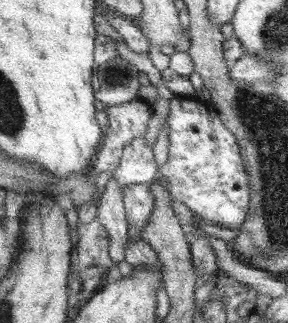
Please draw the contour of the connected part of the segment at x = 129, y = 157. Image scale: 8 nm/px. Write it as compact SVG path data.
M144 136L134 138L134 141L125 148L121 166L118 166L113 176L121 187L123 196L127 186L162 182L163 177L154 160L152 145L148 144Z

